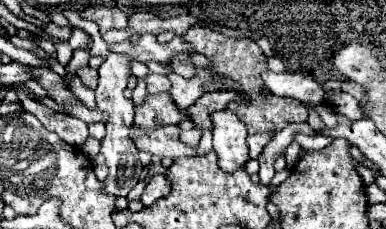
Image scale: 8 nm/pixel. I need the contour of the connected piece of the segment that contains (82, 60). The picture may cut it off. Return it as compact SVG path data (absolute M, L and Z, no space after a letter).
M90 46L74 50L72 60L70 60L70 62L68 62L68 66L66 66L66 76L64 76L64 82L68 82L72 76L76 76L76 70L78 70L78 68L88 66L88 60L90 60Z

